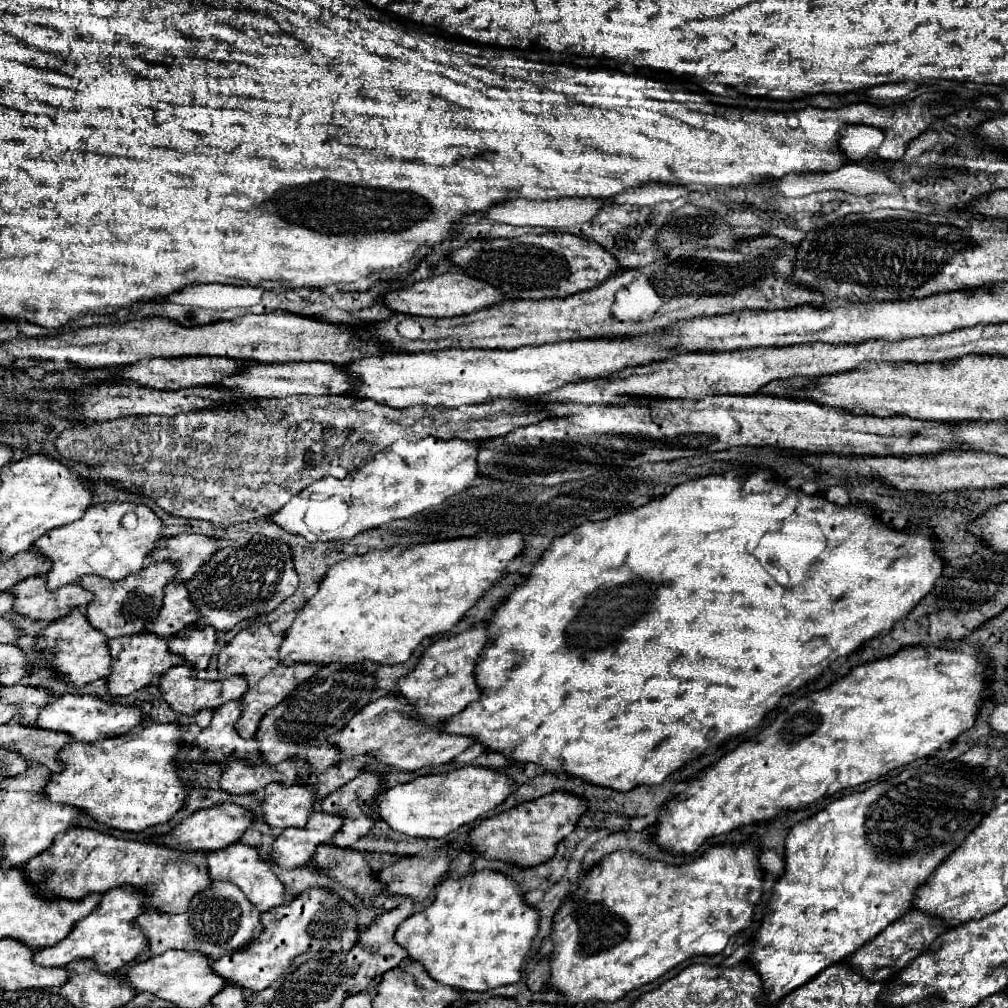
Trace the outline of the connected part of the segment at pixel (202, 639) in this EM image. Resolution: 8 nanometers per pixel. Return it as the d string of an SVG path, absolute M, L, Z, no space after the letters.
M187 627L185 631L173 635L169 639L169 651L173 655L181 655L193 669L205 669L209 659L217 647L215 629L195 629Z

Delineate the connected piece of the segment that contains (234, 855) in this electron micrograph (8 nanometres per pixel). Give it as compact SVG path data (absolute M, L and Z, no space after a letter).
M233 843L225 849L219 849L219 851L211 851L207 855L207 871L209 871L209 877L213 881L229 881L229 883L235 883L243 893L245 897L259 909L259 911L269 911L271 907L277 907L277 905L283 905L287 901L285 897L285 887L281 885L281 881L273 875L271 871L271 863L269 861L263 861L257 853L255 847L249 847L249 845L243 845L243 843Z

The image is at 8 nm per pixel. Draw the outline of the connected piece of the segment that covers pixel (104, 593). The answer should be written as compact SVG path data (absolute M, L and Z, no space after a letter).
M151 563L137 575L131 575L121 583L109 583L109 579L97 579L97 575L85 575L77 581L83 589L93 593L85 617L107 639L141 633L143 627L157 617L163 603L163 587L169 581L173 581L173 577L175 577L173 563Z

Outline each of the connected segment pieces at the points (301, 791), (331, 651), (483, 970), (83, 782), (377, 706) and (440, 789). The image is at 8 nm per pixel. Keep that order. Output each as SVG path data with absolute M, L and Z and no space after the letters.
M269 783L265 787L263 821L275 829L303 827L305 819L315 807L315 791L305 785L283 787L279 783Z
M509 533L497 537L473 537L421 543L411 547L393 547L385 551L371 551L349 557L333 567L319 583L319 591L297 613L293 625L285 633L279 647L277 661L283 665L315 663L353 665L361 661L375 661L379 665L405 663L413 649L425 639L447 633L477 599L505 575L505 567L523 549L523 535Z
M477 871L461 879L445 879L437 887L437 899L419 913L407 917L395 931L395 941L407 949L411 961L419 961L423 969L439 983L461 991L485 993L489 989L517 983L521 979L521 967L537 935L539 913L523 901L521 891L513 879L505 879L501 873Z
M153 723L117 739L101 739L97 743L69 741L57 753L65 769L47 781L45 795L53 803L71 805L87 813L93 821L119 831L139 833L147 827L167 823L183 807L189 793L173 761L181 749L181 735L183 727L175 723Z
M385 695L353 715L353 719L341 731L329 737L329 743L337 747L343 755L371 755L381 765L395 771L419 771L423 767L443 765L453 761L469 745L473 745L473 739L469 737L449 735L437 731L435 727L425 727L417 719L411 719L409 713L413 713L413 707L407 705L405 699Z
M461 767L447 775L425 775L411 783L381 791L373 801L373 813L393 831L407 837L439 839L501 805L513 789L515 783L507 775L483 767Z

